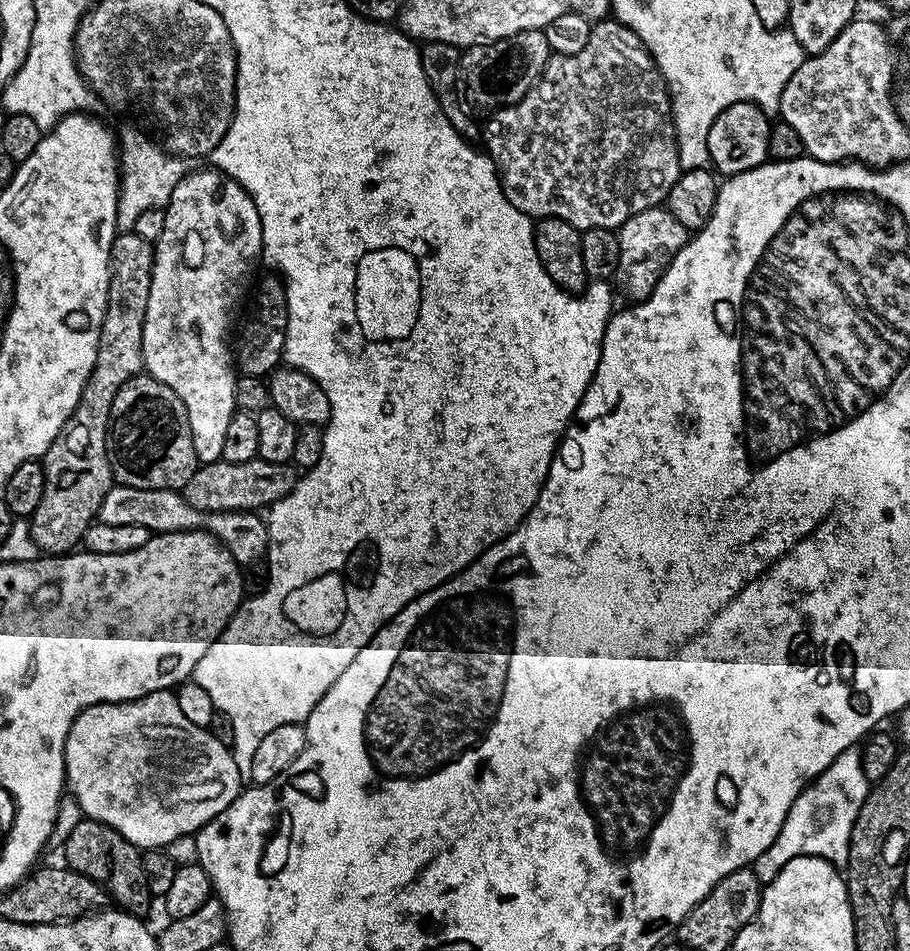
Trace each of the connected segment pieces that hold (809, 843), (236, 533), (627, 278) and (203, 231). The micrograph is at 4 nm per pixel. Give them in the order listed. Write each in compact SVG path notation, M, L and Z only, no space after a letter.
M853 746L843 751L826 771L823 771L800 792L787 814L786 822L783 823L778 838L755 860L752 869L761 883L772 881L779 874L782 866L796 856L818 856L830 860L839 868L845 867L848 863L849 838L852 836L854 822L857 820L858 812L862 808L865 798L868 797L870 788L871 783L865 776L861 749Z
M116 484L102 498L102 506L98 513L101 524L110 526L146 526L149 533L191 532L201 527L203 531L223 544L224 549L231 554L237 564L247 566L259 564L268 555L268 526L263 515L256 512L206 512L202 514L183 495L176 490L142 490L131 488L125 484Z
M661 206L634 214L626 223L620 225L618 235L620 257L614 284L618 292L620 287L621 294L629 296L629 301L639 302L652 293L661 274L676 256L676 251L686 246L690 231L678 222L678 218L667 207Z
M204 166L201 172L189 171L182 178L182 182L178 182L178 186L174 186L174 194L170 198L168 207L164 209L162 234L154 241L150 302L146 302L146 322L142 330L142 354L147 375L153 376L154 379L166 386L170 386L170 390L174 390L174 394L178 394L182 406L186 406L190 430L194 438L194 450L200 464L213 464L220 459L222 446L226 443L226 426L229 424L233 412L237 411L234 402L234 386L238 372L234 367L234 352L230 347L230 336L228 340L228 327L232 324L232 311L239 306L240 299L244 296L244 287L247 286L248 279L252 276L252 263L256 259L258 261L261 259L263 251L262 222L258 218L258 206L254 206L250 194L246 194L246 190L237 180L232 180L224 173L217 172L211 166Z

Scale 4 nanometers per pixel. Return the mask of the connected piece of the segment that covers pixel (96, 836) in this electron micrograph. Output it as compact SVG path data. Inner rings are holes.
M81 819L81 824L72 828L68 841L64 844L64 860L71 871L79 872L97 885L105 884L116 895L121 909L133 914L143 913L143 908L150 901L150 893L146 883L146 868L140 865L141 853L133 844L123 840L119 832L99 820Z

